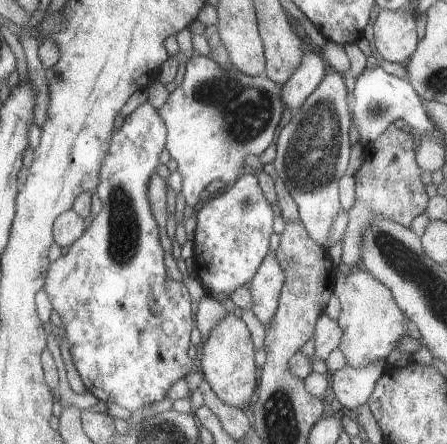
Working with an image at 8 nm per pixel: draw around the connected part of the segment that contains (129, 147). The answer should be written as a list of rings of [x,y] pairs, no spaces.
[[[148,101],[128,114],[121,128],[112,132],[110,150],[108,150],[108,156],[106,156],[102,168],[100,168],[100,186],[96,191],[102,200],[102,210],[89,221],[86,232],[70,246],[67,255],[60,255],[55,262],[51,263],[43,289],[47,293],[53,309],[60,316],[61,327],[64,331],[63,337],[66,338],[66,344],[70,348],[70,356],[72,356],[76,372],[78,372],[85,389],[102,403],[113,402],[116,406],[119,405],[131,411],[133,418],[138,417],[140,410],[144,406],[147,407],[147,405],[154,404],[154,402],[165,400],[166,396],[168,396],[168,390],[178,380],[182,380],[186,374],[196,371],[198,365],[198,360],[192,360],[190,354],[188,354],[190,346],[196,341],[194,314],[196,308],[192,303],[192,298],[190,298],[188,286],[184,282],[174,280],[168,273],[166,265],[167,253],[164,246],[162,246],[162,242],[160,242],[160,222],[156,220],[156,214],[154,214],[152,202],[150,202],[150,194],[148,194],[150,180],[156,174],[160,154],[164,152],[164,146],[166,146],[166,135],[167,126],[164,118],[160,116],[159,110],[156,110],[155,106],[152,106]]]

